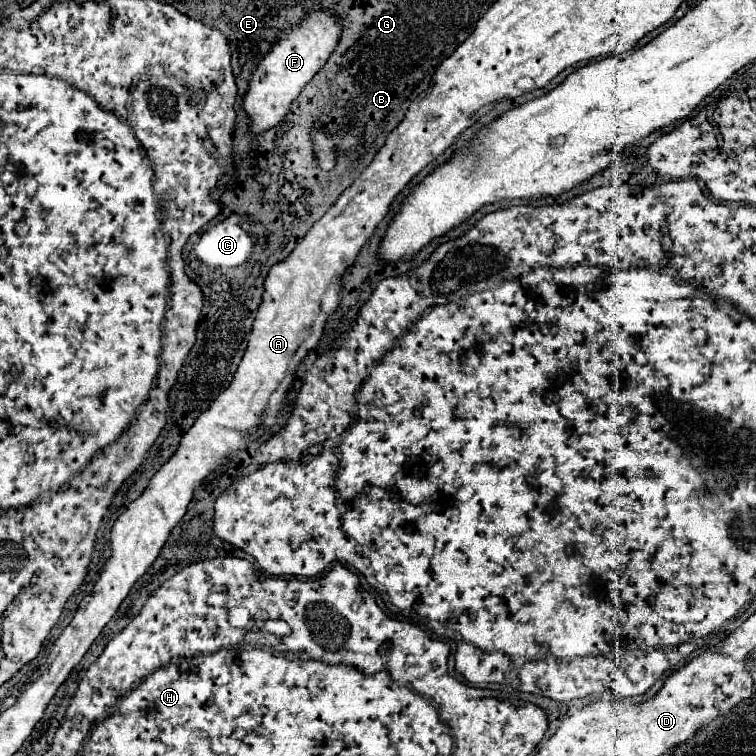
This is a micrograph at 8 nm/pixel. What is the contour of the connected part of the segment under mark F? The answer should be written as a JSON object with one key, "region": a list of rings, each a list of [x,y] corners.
{"region":[[[318,11],[318,13],[310,13],[306,15],[306,19],[302,21],[300,27],[286,31],[274,45],[272,51],[264,57],[262,63],[258,63],[254,75],[250,77],[250,89],[244,95],[244,109],[252,119],[252,131],[260,133],[270,129],[272,125],[276,125],[278,121],[282,121],[282,117],[286,115],[290,103],[300,95],[302,87],[314,77],[314,73],[320,71],[320,67],[328,61],[330,53],[334,51],[336,43],[338,43],[338,23],[336,19],[326,13],[326,11]]]}

